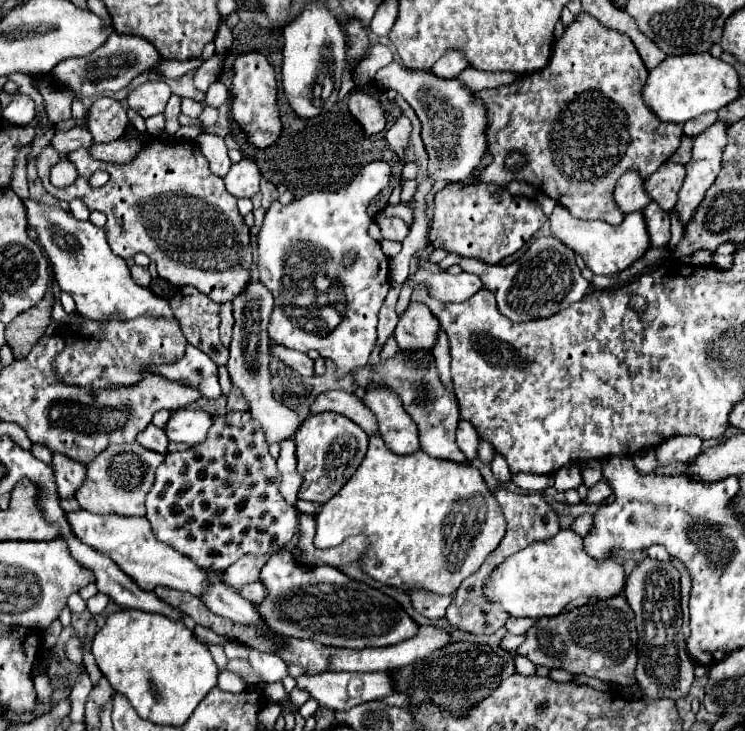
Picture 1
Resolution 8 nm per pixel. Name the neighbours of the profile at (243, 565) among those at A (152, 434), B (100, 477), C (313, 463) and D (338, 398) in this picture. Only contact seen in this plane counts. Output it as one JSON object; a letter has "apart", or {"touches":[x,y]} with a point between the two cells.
{"A":"apart","B":"apart","C":"apart","D":"apart"}

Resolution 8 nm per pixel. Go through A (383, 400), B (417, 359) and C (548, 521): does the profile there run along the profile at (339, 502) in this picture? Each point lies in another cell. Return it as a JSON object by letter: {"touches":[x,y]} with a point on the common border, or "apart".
{"A":{"touches":[393,451]},"B":{"touches":[441,458]},"C":{"touches":[504,534]}}

